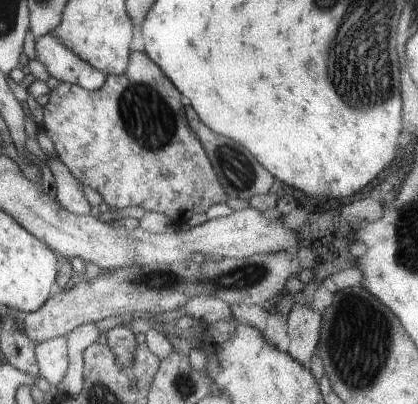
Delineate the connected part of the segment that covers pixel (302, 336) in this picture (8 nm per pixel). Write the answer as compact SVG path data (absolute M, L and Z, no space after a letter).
M295 304L287 318L290 339L287 352L293 359L308 366L313 351L319 343L322 313L315 311L311 304Z

